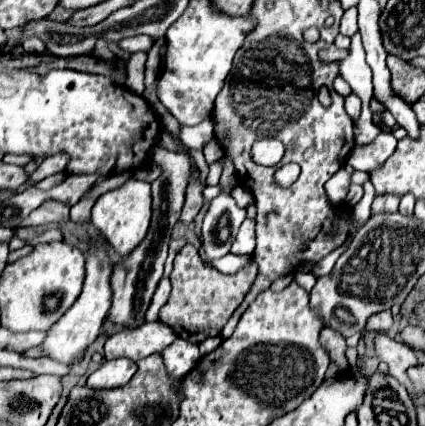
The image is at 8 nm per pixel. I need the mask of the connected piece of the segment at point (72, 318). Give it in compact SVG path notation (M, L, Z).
M90 244L86 256L86 280L84 280L82 294L72 304L72 308L48 330L48 336L42 344L48 358L58 360L62 364L70 364L84 348L88 348L88 344L92 344L98 338L102 322L110 310L110 294L112 294L110 276L112 276L112 268L104 244Z

